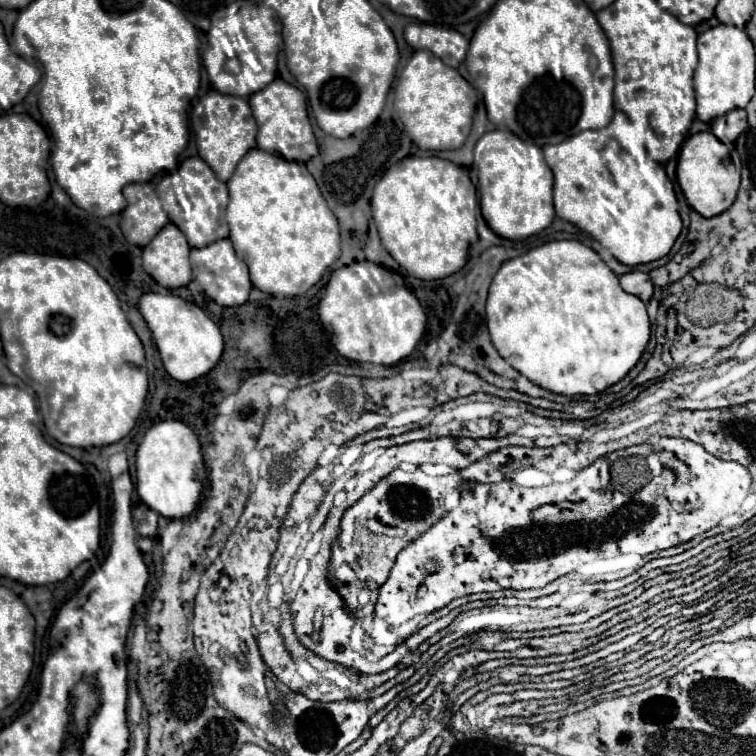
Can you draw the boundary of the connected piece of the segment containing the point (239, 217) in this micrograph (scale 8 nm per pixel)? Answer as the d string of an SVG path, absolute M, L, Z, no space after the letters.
M250 149L238 163L232 179L228 181L230 203L226 207L226 221L230 225L230 239L236 255L248 263L252 285L274 297L304 295L312 285L320 281L324 271L340 255L340 229L338 219L326 205L314 177L304 165L286 161L280 155L266 153L262 149Z

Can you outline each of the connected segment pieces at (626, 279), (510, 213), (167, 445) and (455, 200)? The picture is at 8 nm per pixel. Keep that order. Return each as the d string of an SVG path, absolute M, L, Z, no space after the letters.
M632 271L632 273L622 275L620 285L626 293L640 297L644 303L648 303L654 293L654 285L652 285L648 273L640 273L640 271Z
M488 131L484 133L476 147L474 147L474 163L478 167L478 181L480 181L480 207L488 227L504 239L526 239L530 235L540 233L546 229L554 219L554 203L552 203L552 171L544 161L542 149L522 141L512 131Z
M170 419L152 425L136 451L136 491L140 499L168 519L184 519L200 505L208 471L196 433L182 421Z
M404 157L394 163L372 193L372 217L382 245L406 273L430 281L464 267L473 237L478 237L478 197L468 171L440 157Z

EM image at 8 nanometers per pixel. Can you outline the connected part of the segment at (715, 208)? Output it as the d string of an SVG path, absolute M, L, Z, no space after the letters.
M712 133L690 135L682 145L676 167L676 179L686 201L702 217L714 217L724 213L736 199L740 187L742 162L735 147L729 147L716 139Z

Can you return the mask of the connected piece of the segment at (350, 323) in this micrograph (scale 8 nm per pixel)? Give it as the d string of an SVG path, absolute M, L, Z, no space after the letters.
M356 261L352 265L336 269L324 290L324 297L318 303L320 321L326 329L330 329L336 351L350 361L396 365L398 361L408 358L425 336L427 315L422 305L408 291L404 278L391 269L370 261Z

